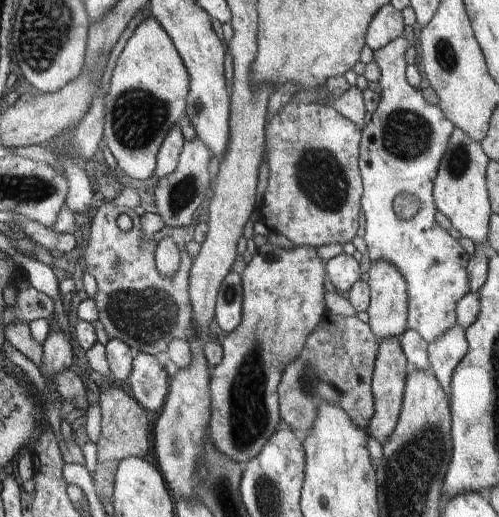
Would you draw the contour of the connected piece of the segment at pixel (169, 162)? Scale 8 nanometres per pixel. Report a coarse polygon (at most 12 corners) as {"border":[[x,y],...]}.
{"border":[[178,124],[167,132],[157,152],[153,175],[176,170],[186,135]]}

